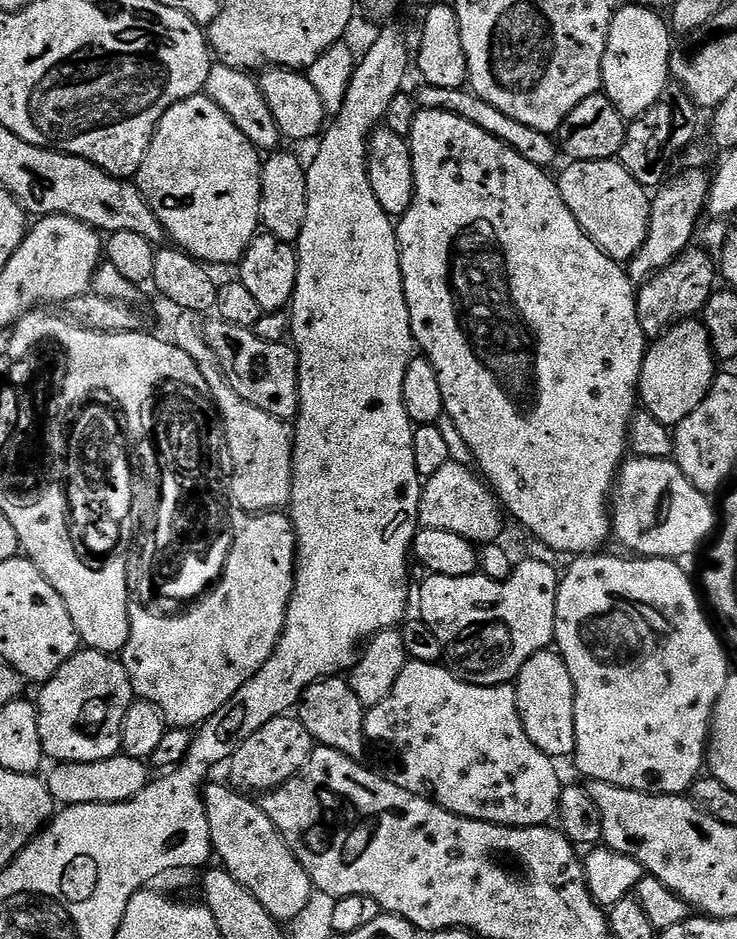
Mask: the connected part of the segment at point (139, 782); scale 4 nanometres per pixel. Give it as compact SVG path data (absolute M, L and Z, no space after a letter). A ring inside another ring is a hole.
M123 754L102 762L57 763L53 768L56 769L46 776L46 783L50 794L60 806L126 802L137 796L150 783L149 765L145 761L135 760Z

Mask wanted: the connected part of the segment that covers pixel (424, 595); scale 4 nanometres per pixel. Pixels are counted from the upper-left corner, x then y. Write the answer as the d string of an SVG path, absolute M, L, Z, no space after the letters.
M525 558L520 564L515 565L512 573L505 581L492 581L490 577L483 574L467 576L466 578L446 578L445 576L425 575L424 581L420 584L420 612L419 619L426 622L426 626L430 626L430 630L434 630L434 634L438 634L438 642L442 642L442 650L444 651L442 660L451 671L455 672L461 680L477 684L478 686L494 686L495 684L512 684L514 677L522 670L522 666L536 652L543 652L553 647L556 639L556 599L558 598L558 590L560 589L561 573L555 572L553 565L546 561L540 561L535 558Z

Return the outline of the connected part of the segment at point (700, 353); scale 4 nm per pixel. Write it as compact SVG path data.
M683 319L663 329L661 334L651 341L644 365L640 368L638 400L643 411L648 412L658 422L675 426L706 398L714 377L717 375L717 357L712 351L708 332L699 319Z

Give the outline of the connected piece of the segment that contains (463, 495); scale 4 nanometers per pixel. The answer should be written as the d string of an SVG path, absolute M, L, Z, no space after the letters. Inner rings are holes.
M448 461L423 483L419 500L419 527L449 530L472 543L483 546L495 543L504 532L499 501L492 490L467 465Z

